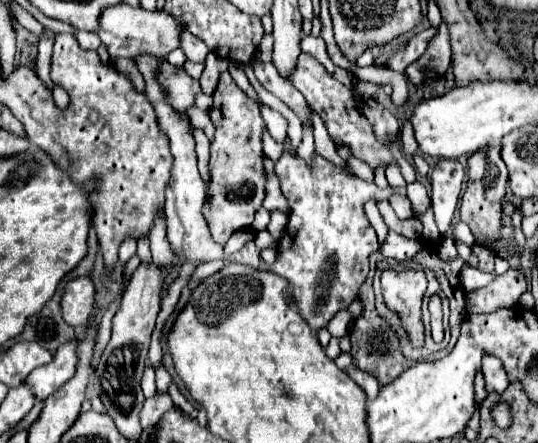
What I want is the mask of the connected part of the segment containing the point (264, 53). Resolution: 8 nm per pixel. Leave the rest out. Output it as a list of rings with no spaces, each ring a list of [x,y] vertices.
[[[265,33],[265,37],[261,39],[257,57],[259,57],[263,63],[269,63],[269,61],[271,61],[271,55],[273,55],[273,37],[271,37],[269,33]]]

